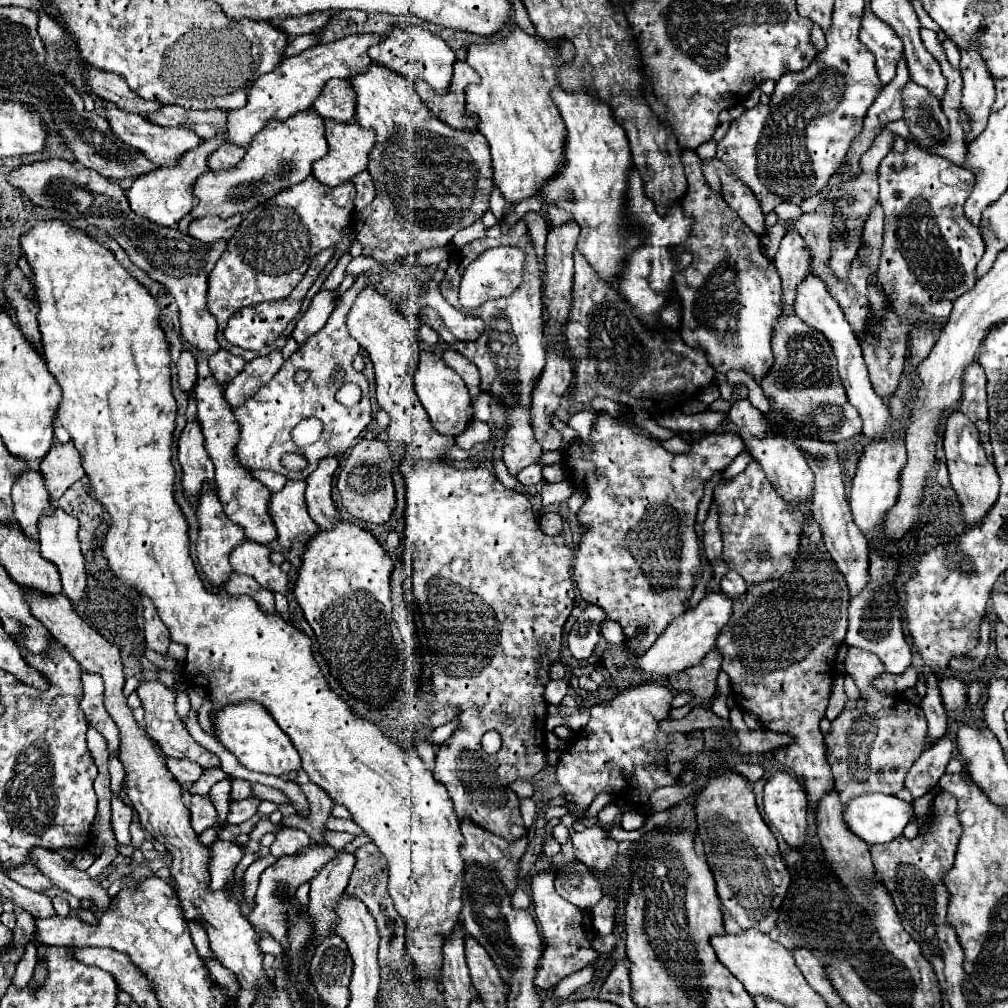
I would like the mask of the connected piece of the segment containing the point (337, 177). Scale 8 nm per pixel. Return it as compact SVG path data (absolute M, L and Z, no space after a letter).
M324 119L326 125L326 139L328 139L328 153L326 157L318 159L312 167L312 175L328 187L338 187L350 181L358 171L368 167L368 153L376 145L376 135L372 129L362 129L358 123L338 123L332 119Z

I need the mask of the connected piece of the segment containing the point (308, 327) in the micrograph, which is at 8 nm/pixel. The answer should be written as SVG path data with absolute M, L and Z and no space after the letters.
M318 291L312 299L310 309L300 317L300 321L292 331L292 337L296 339L298 347L302 347L310 335L318 333L326 325L332 311L334 311L334 291Z

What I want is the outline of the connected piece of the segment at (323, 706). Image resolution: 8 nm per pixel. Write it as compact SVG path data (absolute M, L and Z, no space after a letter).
M54 219L54 221L38 221L28 233L22 235L20 239L24 257L28 259L28 265L32 269L32 283L34 283L34 293L40 301L40 311L38 311L38 323L40 323L40 331L42 331L42 347L44 347L44 359L48 365L48 371L56 377L60 389L62 389L62 401L60 401L60 409L58 409L58 423L70 433L76 449L82 455L82 467L90 479L92 491L96 495L96 499L104 505L104 509L108 511L112 525L108 529L108 535L104 539L104 557L110 563L110 569L116 573L118 579L122 579L124 583L128 583L130 587L146 593L156 609L160 619L164 621L164 625L170 629L172 641L182 643L188 647L188 657L186 657L186 665L184 665L184 679L192 685L200 685L204 689L208 689L208 693L214 697L214 711L218 707L224 707L228 703L238 703L244 699L254 699L258 703L262 703L270 715L274 717L274 721L280 725L280 729L290 737L290 741L294 743L296 751L302 757L302 769L308 773L310 781L314 781L318 787L322 787L330 799L334 803L344 805L350 815L352 821L372 839L372 843L384 853L386 861L388 861L388 893L398 909L398 913L404 917L406 921L406 949L410 953L410 959L414 963L416 975L420 979L420 991L422 991L422 999L426 1007L440 1007L444 1003L442 991L440 991L440 977L442 977L442 945L444 939L448 935L454 933L454 929L460 925L460 913L462 913L462 881L464 881L464 871L466 871L466 863L460 857L460 847L462 847L462 833L460 833L460 825L458 819L454 815L454 807L452 801L448 797L448 791L444 789L444 785L440 785L434 777L432 771L424 769L422 759L416 755L416 751L402 751L396 743L392 743L374 723L364 721L360 717L356 717L350 707L328 689L326 679L320 673L318 663L312 657L312 649L310 649L310 639L308 635L304 635L300 629L296 629L294 625L286 623L278 613L268 615L264 613L254 599L244 597L232 597L226 591L222 593L208 593L196 573L194 561L190 557L190 541L188 541L188 525L186 519L180 511L180 507L174 501L174 467L172 467L172 433L176 427L176 401L172 397L170 391L170 353L168 353L168 343L164 337L164 331L160 329L160 307L158 301L136 281L128 275L128 271L118 265L118 261L114 259L114 255L102 247L100 243L96 243L94 239L90 239L86 233L76 231L72 227L68 227L64 221Z

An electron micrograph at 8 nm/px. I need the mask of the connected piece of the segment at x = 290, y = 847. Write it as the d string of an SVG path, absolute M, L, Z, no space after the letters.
M284 827L282 831L276 833L276 841L272 843L270 851L274 857L282 857L282 855L298 855L300 851L310 847L310 837L296 829L296 827Z

